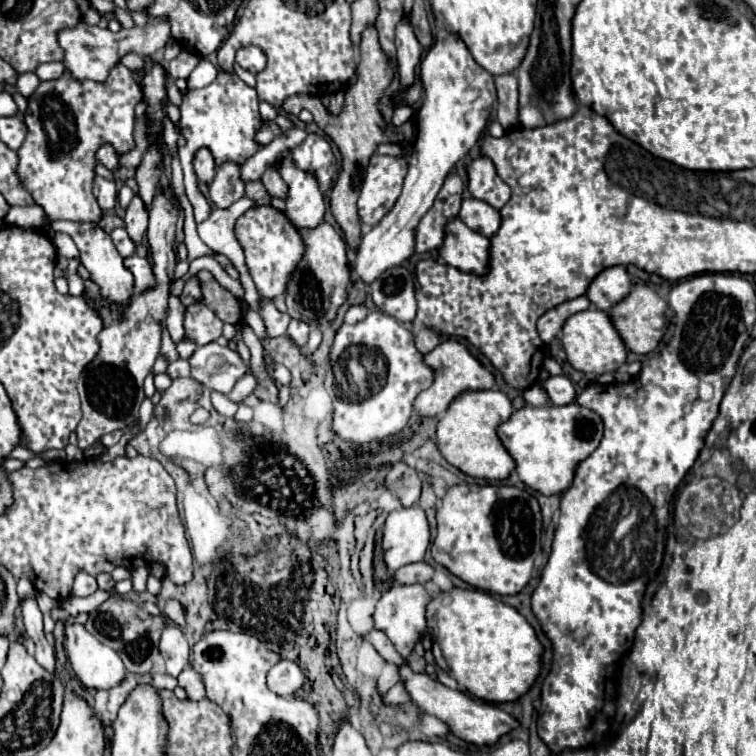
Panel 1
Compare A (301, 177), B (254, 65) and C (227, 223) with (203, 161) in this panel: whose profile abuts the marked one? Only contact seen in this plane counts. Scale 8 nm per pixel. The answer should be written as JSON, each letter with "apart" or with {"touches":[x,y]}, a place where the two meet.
{"A":"apart","B":"apart","C":"apart"}

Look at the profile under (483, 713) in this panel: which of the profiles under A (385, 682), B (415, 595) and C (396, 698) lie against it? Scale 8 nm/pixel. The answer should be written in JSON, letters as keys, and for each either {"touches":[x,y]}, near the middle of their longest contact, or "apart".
{"A":{"touches":[397,669]},"B":{"touches":[391,642]},"C":{"touches":[405,690]}}

